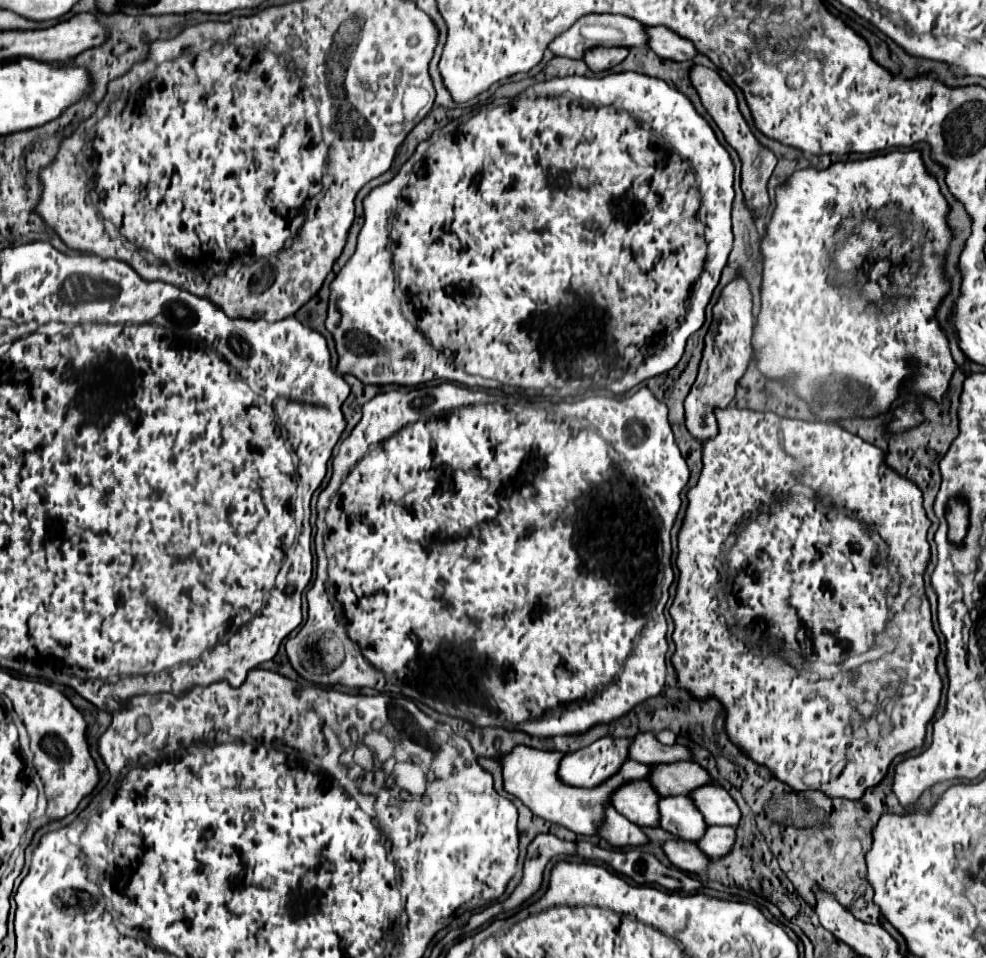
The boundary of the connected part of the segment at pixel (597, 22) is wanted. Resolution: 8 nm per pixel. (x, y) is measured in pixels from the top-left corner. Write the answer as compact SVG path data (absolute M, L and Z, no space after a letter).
M591 14L591 16L585 16L583 20L577 20L567 32L563 32L563 36L557 36L557 40L551 42L549 50L555 56L581 60L587 50L597 48L597 46L627 46L627 48L633 48L633 46L647 46L647 44L649 44L647 26L643 26L641 22L637 22L629 16L619 16L619 14Z

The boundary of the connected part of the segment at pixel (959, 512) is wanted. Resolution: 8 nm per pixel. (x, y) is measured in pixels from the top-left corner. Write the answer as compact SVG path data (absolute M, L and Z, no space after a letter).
M951 500L947 522L949 522L949 540L955 544L961 544L963 536L967 534L967 524L969 524L967 506L961 500Z

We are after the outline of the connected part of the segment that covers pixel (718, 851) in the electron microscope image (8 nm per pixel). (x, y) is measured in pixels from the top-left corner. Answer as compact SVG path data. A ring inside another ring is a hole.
M709 826L707 836L699 840L699 846L711 858L727 856L735 846L735 828L731 826Z

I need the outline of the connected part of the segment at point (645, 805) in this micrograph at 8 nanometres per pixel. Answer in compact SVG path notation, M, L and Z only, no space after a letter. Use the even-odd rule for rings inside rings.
M637 780L635 784L625 784L619 792L615 792L613 808L639 826L657 828L661 826L659 800L661 794L649 780Z

